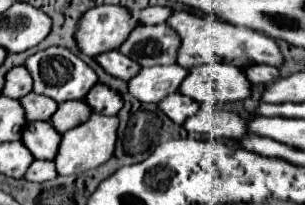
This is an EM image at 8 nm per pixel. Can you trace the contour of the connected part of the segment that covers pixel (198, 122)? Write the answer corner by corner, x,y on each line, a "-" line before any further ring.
200,109
196,115
186,119
184,127
216,139
240,139
246,135
246,121
236,113
220,109

